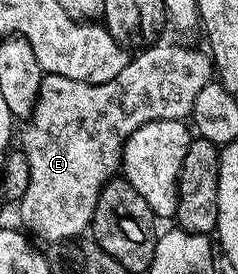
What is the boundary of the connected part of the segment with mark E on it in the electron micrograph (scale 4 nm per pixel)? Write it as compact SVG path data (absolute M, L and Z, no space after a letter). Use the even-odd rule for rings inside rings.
M151 44L148 50L143 50L139 55L132 57L125 64L125 68L121 68L121 72L117 72L117 76L113 76L113 80L105 80L105 84L89 84L88 82L78 82L77 80L69 80L69 76L57 76L56 74L44 74L43 83L39 89L39 95L35 101L35 106L31 110L31 117L26 119L23 131L18 131L17 142L21 147L21 151L28 160L28 190L25 192L22 201L18 203L17 208L23 213L23 222L35 234L40 234L43 238L48 238L48 243L66 243L68 240L75 240L79 233L86 231L91 225L91 217L95 211L95 205L99 199L99 193L103 185L111 178L116 177L117 171L120 169L123 160L123 146L129 140L129 136L133 136L133 132L137 132L137 128L141 128L141 124L149 124L153 120L180 120L186 119L193 108L193 100L197 100L197 92L201 92L201 88L205 88L207 83L213 78L213 63L210 53L204 52L202 49L190 50L187 46L155 46L159 44Z

